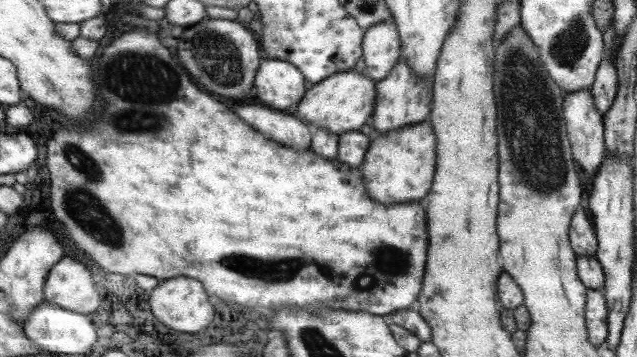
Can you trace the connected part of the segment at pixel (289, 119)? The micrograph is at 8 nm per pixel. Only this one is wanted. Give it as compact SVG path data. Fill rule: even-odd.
M239 105L235 107L235 113L247 121L247 125L255 125L259 133L271 137L271 141L279 141L281 145L287 145L295 151L312 149L309 127L295 116L283 115L279 111L259 107L259 105Z

